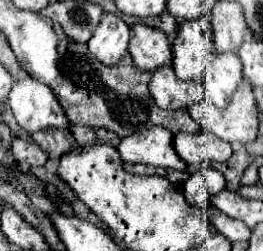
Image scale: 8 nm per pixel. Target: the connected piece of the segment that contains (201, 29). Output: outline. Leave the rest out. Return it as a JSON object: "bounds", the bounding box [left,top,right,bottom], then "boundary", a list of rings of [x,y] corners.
{"bounds":[172,16,214,80],"boundary":[[[208,16],[182,22],[172,42],[172,68],[180,80],[200,80],[214,52],[212,22]]]}

